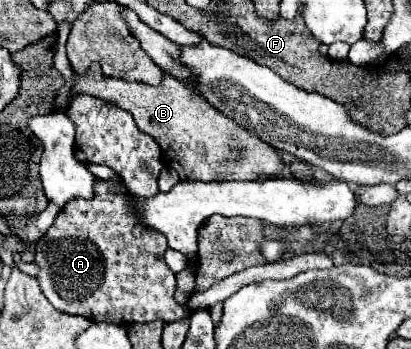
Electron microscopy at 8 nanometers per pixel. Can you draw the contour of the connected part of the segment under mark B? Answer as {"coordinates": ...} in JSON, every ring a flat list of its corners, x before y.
{"coordinates":[[92,65,86,75,74,75,74,83,78,93,88,93,98,99,112,101,120,109,126,109,134,117,138,129,154,137,164,153,166,165,172,167,182,181,256,181,262,175,268,179,292,177,280,151,250,135,236,121,230,121,202,95,172,75,164,75,162,83,152,87,146,83,130,83,124,79,104,77,100,65]]}

